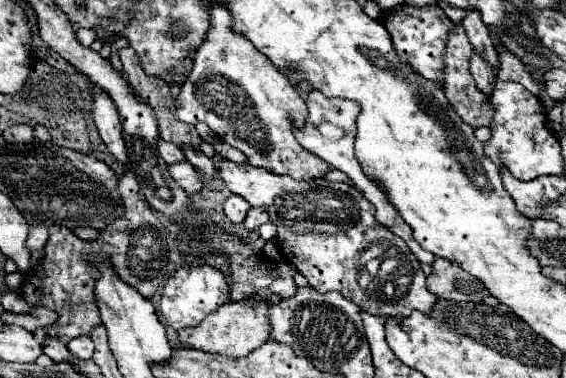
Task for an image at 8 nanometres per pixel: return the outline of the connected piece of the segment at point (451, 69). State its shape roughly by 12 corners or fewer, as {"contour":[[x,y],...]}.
{"contour":[[454,23],[444,53],[444,89],[474,129],[494,107],[468,71],[472,45]]}

